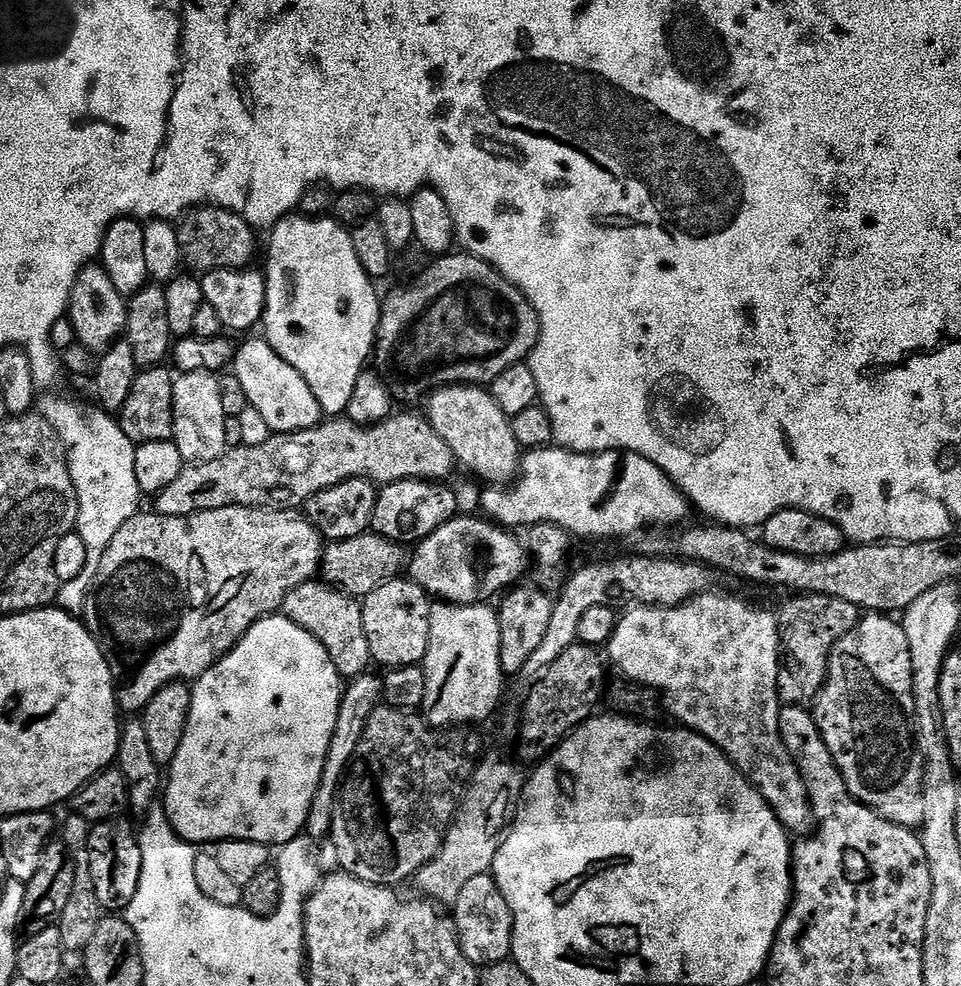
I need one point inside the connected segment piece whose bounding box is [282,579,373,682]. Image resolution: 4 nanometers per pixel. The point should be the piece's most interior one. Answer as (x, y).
(334, 618)

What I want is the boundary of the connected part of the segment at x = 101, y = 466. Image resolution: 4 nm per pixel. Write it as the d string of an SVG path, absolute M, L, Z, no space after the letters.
M41 395L38 412L46 422L50 422L50 426L54 426L58 438L62 438L64 448L68 451L70 478L78 494L80 509L74 531L82 538L82 542L86 542L86 567L82 569L82 574L78 574L78 578L74 578L74 582L61 584L55 603L62 611L79 617L86 606L90 586L98 574L98 562L102 562L102 554L106 554L106 546L110 546L110 542L114 542L114 534L118 534L118 530L122 530L122 526L126 526L126 522L130 522L130 518L141 511L142 493L138 478L134 478L137 445L122 434L115 419L108 418L110 420L100 420L95 424L74 401L64 396Z

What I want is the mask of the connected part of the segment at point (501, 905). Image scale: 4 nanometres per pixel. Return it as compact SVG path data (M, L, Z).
M490 874L474 878L463 888L462 894L458 894L454 919L462 954L466 954L477 969L489 968L511 957L512 911L506 906L506 898L502 898L502 890L498 890L496 880Z

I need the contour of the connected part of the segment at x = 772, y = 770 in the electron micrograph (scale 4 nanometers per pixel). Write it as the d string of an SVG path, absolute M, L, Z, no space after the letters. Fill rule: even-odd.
M720 591L703 592L673 608L654 604L629 607L625 611L628 613L617 619L612 637L606 643L608 656L625 681L656 694L664 692L662 704L676 719L673 721L705 736L711 744L721 748L729 762L757 788L762 798L766 798L789 833L807 837L814 828L808 788L802 782L800 771L786 750L780 733L782 701L778 694L780 625L777 613L767 612L740 596Z

